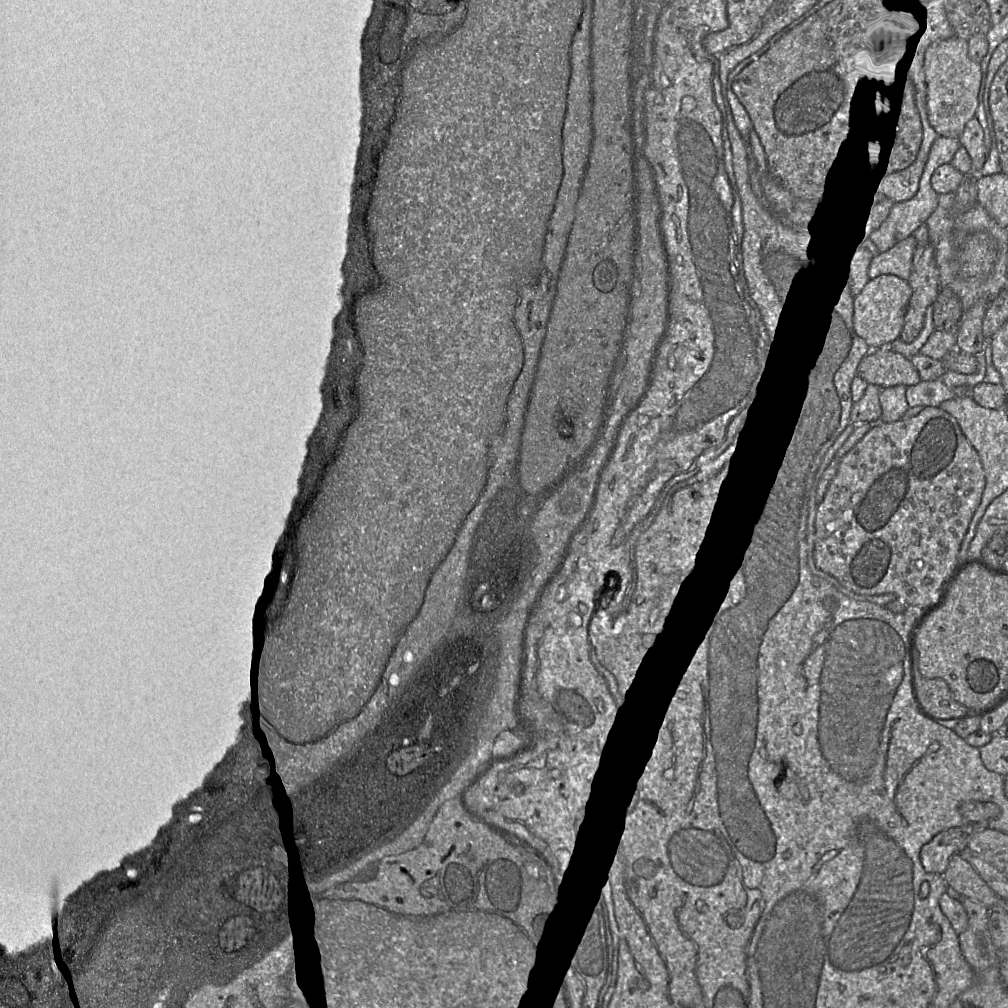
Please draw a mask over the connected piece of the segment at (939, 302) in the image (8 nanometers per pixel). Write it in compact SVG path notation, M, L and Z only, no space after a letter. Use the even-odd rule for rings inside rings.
M941 287L933 306L933 323L936 330L955 330L962 317L962 304L958 296L947 287Z

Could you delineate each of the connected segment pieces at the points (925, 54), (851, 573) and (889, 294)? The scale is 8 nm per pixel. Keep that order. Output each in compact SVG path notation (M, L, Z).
M953 36L924 48L920 52L920 78L925 89L925 111L930 125L940 137L959 138L967 122L976 114L981 80L980 64L969 57L967 41Z
M925 406L917 415L894 422L869 422L874 426L843 456L837 472L817 503L813 559L820 571L830 574L851 592L860 595L894 594L903 603L921 608L934 602L943 579L959 561L958 553L969 523L985 487L985 476L978 452L963 434L957 420L939 406Z
M892 274L862 282L853 296L852 320L857 333L870 347L887 347L899 337L911 294L908 280Z

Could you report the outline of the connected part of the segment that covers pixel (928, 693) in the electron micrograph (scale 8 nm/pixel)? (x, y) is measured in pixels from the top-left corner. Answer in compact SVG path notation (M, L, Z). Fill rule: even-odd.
M918 655L914 661L915 697L927 715L939 719L953 719L968 715L972 709L956 701L948 684L941 678L927 678L918 669Z

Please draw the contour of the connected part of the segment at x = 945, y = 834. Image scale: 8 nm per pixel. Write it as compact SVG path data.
M987 822L966 823L936 834L920 851L920 859L925 871L943 875L950 858L968 847L969 840L975 832L988 828Z

